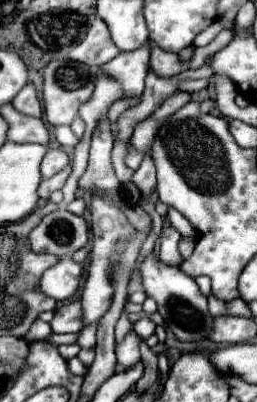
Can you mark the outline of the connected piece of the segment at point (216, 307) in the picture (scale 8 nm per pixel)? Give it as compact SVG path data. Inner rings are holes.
M209 295L207 299L209 299L209 311L213 313L213 317L225 317L225 315L229 315L227 303L223 299L217 299L215 295Z

